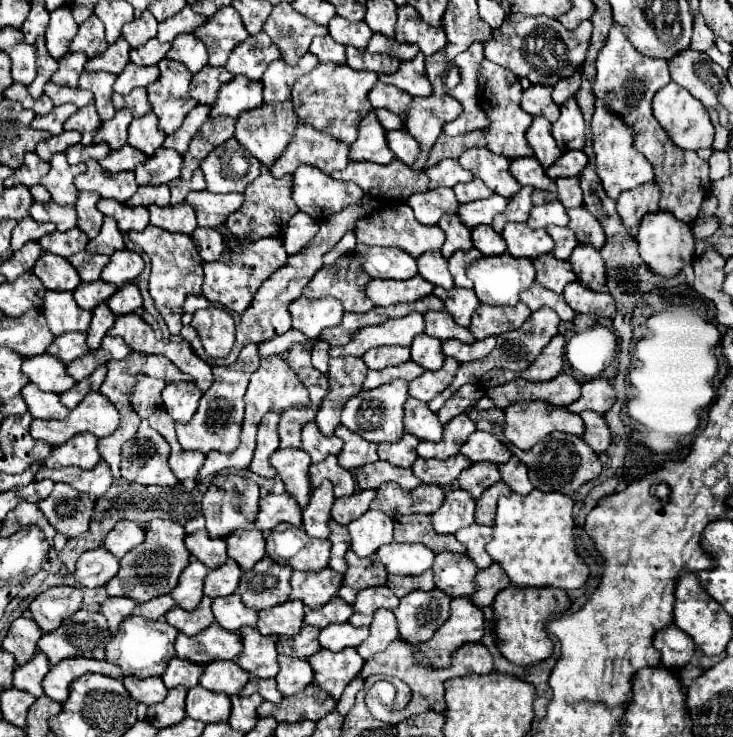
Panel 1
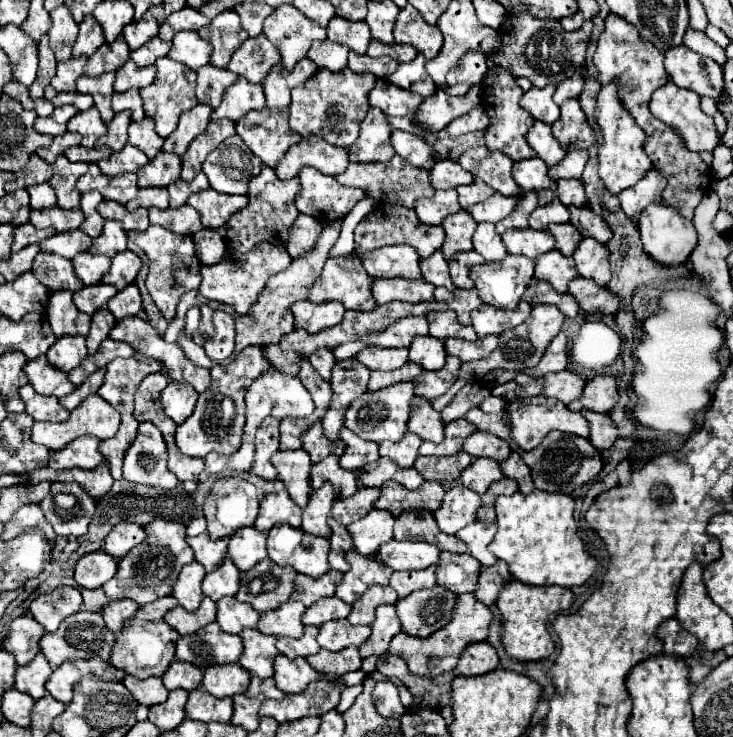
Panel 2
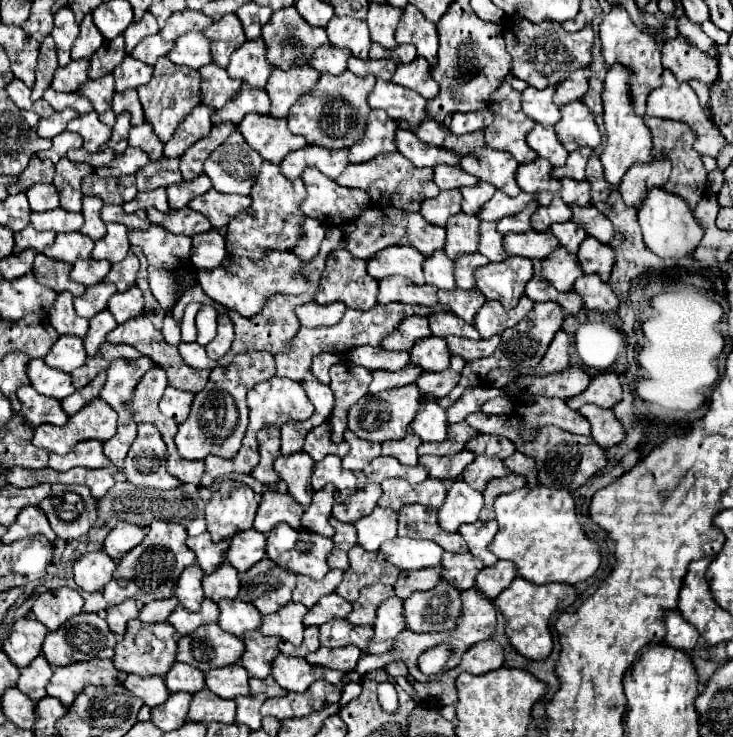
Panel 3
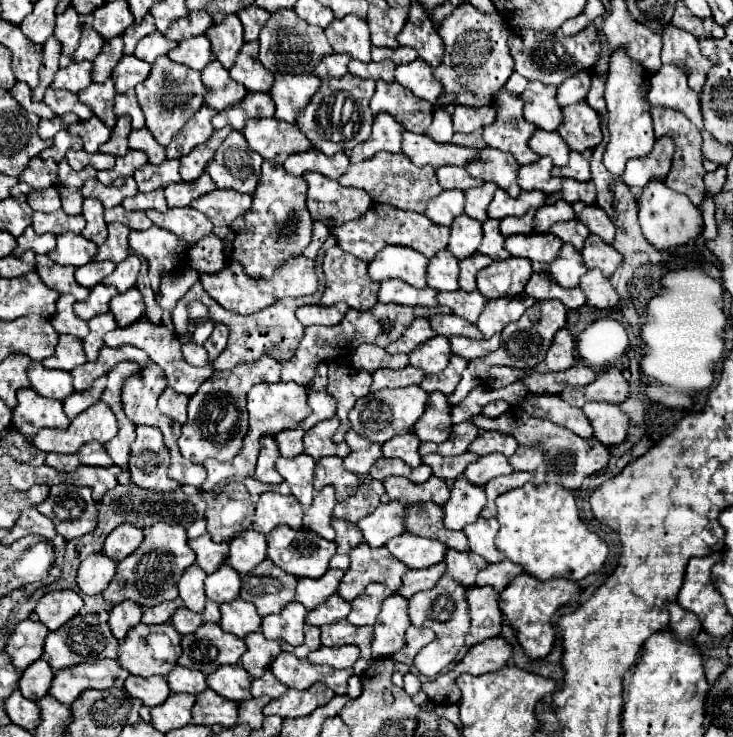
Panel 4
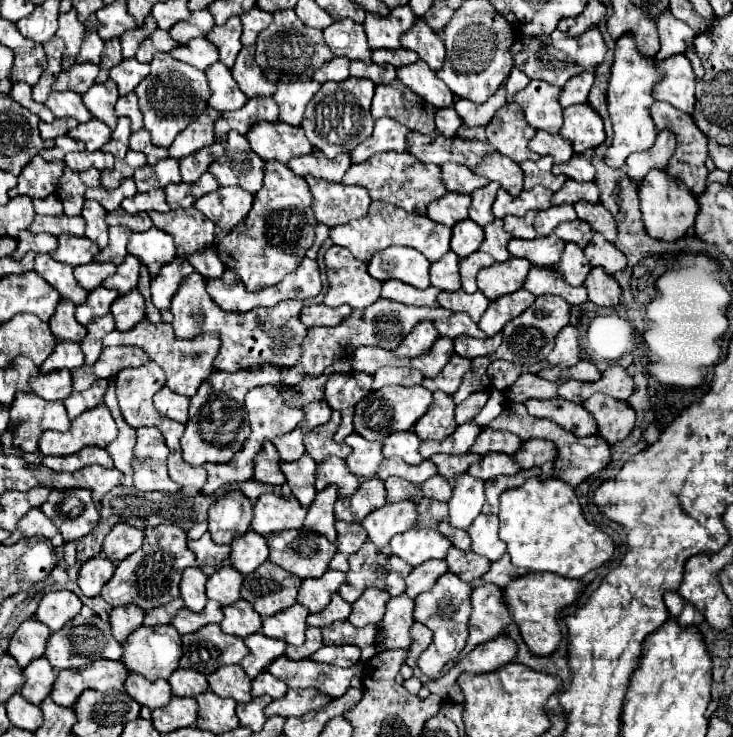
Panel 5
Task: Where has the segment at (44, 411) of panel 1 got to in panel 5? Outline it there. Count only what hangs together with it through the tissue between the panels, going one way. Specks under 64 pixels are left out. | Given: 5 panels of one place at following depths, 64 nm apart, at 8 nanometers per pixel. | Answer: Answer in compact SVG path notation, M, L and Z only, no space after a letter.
M18 392L14 404L10 406L10 428L14 432L14 446L22 448L24 452L38 452L38 438L46 430L66 432L70 428L70 418L62 402L48 402L40 400L34 392Z

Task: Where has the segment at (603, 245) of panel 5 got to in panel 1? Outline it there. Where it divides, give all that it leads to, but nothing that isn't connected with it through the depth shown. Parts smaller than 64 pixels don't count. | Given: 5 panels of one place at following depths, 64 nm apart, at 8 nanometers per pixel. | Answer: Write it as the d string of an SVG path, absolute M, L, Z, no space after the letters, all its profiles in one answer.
M578 244L568 258L578 280L592 290L604 290L604 260L590 244Z

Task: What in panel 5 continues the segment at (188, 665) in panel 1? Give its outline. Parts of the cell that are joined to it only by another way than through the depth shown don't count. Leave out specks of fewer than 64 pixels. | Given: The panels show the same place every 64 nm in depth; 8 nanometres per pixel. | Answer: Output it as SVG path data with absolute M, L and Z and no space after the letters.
M178 668L170 678L168 678L170 686L172 686L172 694L176 696L198 696L202 692L208 690L208 682L206 682L206 676L196 672L196 670L190 670L190 668Z

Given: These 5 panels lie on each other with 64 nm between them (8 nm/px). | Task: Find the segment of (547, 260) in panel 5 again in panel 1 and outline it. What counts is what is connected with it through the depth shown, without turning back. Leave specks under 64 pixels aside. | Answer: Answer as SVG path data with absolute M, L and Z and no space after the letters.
M506 224L502 238L508 244L508 252L514 258L536 258L552 250L554 242L544 230L532 230L526 224Z

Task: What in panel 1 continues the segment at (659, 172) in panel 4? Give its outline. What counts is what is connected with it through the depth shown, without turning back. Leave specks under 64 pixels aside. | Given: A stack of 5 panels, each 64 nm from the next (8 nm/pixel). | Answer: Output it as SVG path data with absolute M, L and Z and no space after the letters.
M656 182L644 184L630 192L622 192L618 198L618 214L620 214L626 230L634 232L634 228L640 224L640 220L646 214L658 212L660 210L658 198L660 198L660 190L658 190Z

